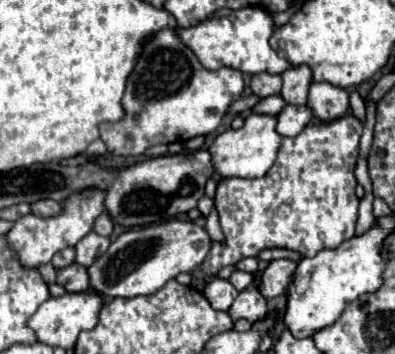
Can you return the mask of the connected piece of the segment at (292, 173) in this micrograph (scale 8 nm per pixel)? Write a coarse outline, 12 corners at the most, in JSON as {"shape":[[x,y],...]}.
{"shape":[[363,121],[309,123],[261,179],[217,183],[225,245],[315,257],[355,235]]}

